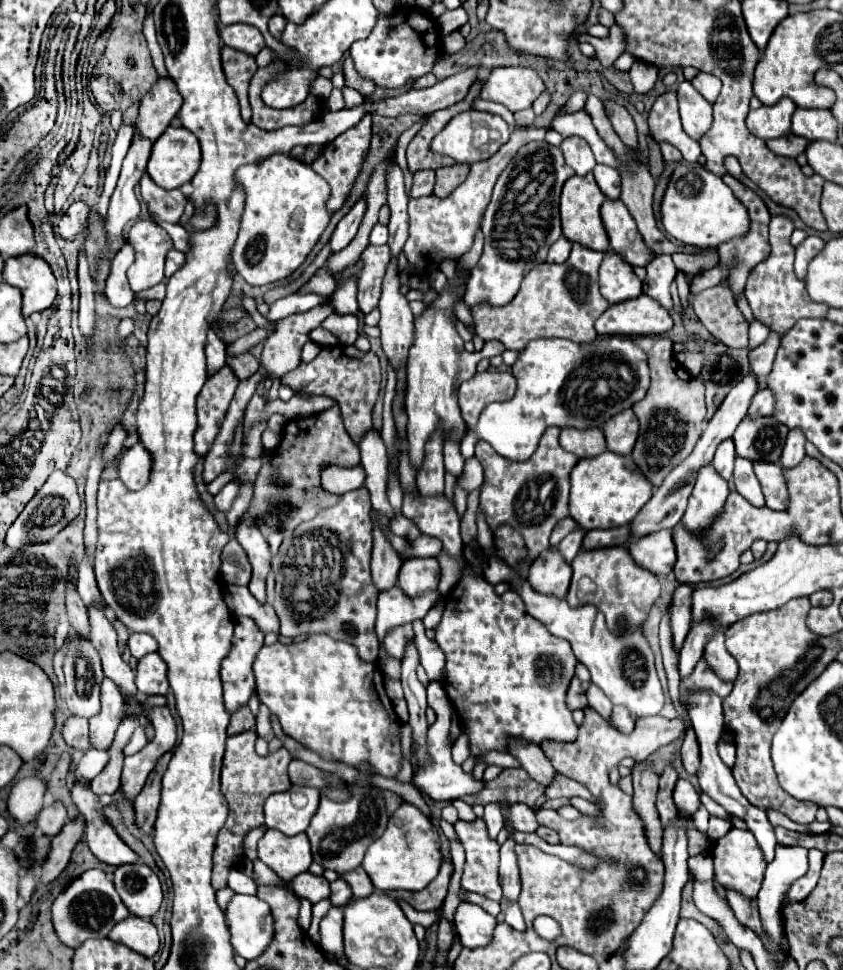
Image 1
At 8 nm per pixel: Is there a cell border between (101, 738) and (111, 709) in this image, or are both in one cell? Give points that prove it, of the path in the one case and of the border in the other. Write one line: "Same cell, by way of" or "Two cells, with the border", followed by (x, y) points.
Same cell, by way of (105, 723)

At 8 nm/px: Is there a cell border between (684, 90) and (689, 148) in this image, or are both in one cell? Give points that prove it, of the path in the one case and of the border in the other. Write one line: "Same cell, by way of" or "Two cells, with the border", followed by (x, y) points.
Two cells, with the border (676, 92), (679, 105), (679, 114), (681, 117), (681, 122), (684, 131), (692, 139), (694, 139), (694, 141), (699, 142)

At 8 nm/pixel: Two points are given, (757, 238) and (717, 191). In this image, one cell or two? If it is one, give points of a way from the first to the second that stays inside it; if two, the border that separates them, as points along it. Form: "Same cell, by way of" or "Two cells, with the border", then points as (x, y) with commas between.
Two cells, with the border (718, 248), (726, 241), (744, 236), (749, 231), (747, 209), (738, 201), (737, 197), (734, 197), (732, 190), (722, 181), (722, 178)

